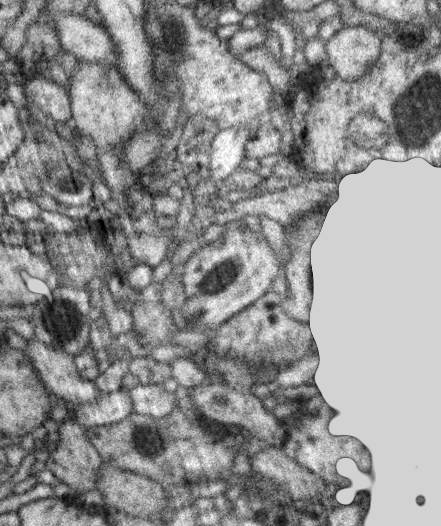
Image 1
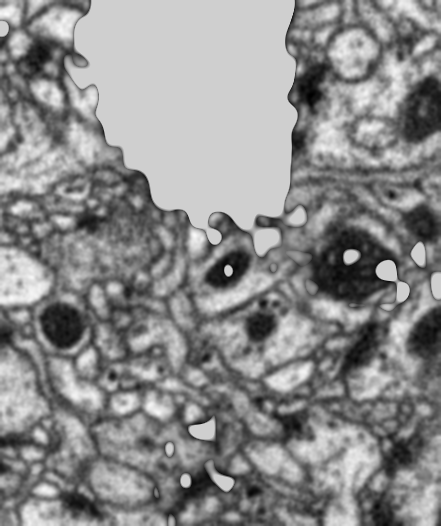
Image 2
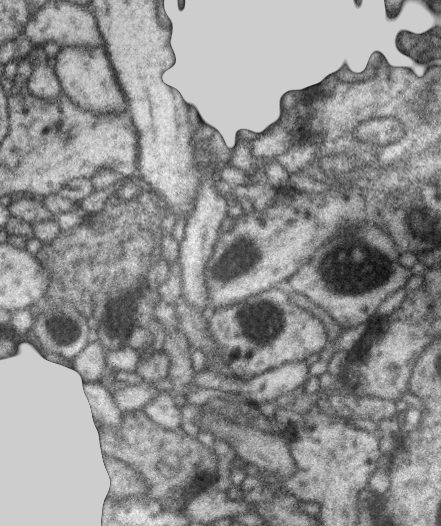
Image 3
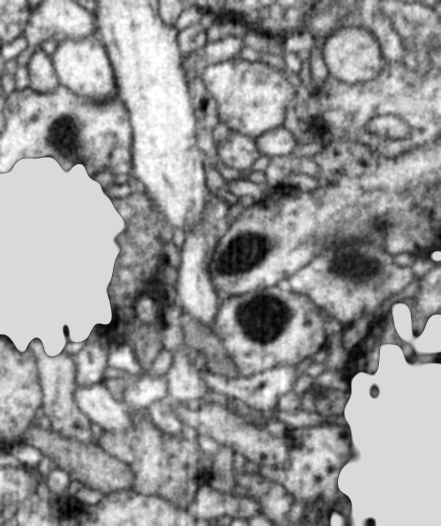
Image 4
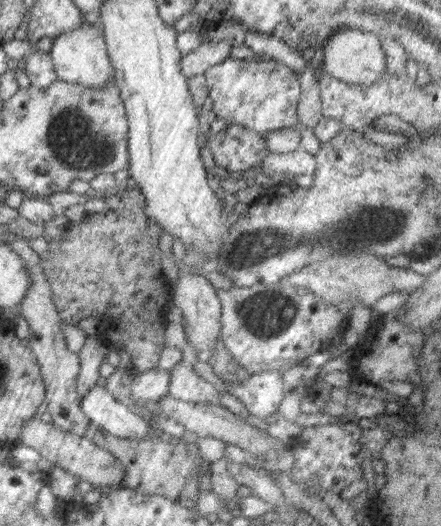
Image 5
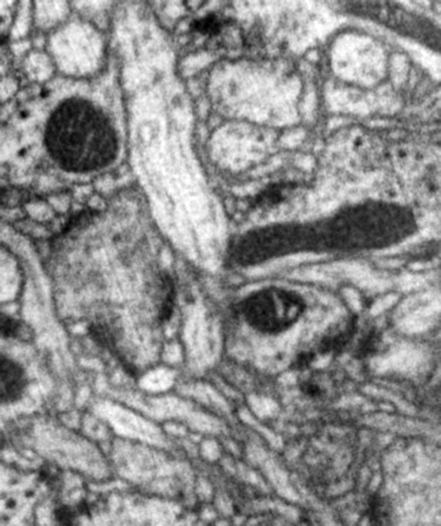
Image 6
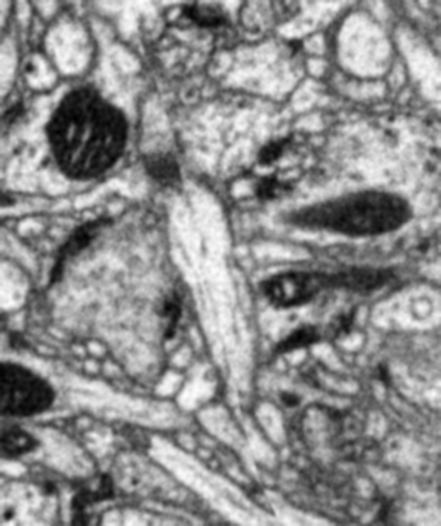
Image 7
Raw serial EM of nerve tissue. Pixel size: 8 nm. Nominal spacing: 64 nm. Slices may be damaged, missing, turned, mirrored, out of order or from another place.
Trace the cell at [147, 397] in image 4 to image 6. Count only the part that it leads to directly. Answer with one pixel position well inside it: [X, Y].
[161, 379]

